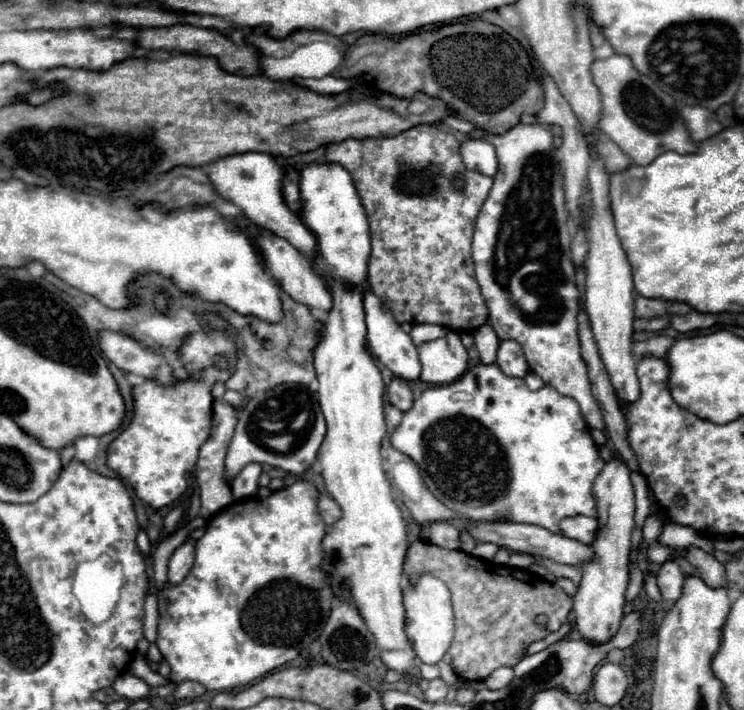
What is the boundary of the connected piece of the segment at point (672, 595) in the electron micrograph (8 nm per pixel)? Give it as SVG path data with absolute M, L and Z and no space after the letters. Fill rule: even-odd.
M666 562L658 570L658 588L662 592L662 598L668 602L676 602L682 596L682 586L684 586L684 572L676 562Z

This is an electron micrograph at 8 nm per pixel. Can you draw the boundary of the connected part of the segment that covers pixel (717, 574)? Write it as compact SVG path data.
M688 548L688 562L692 566L696 566L698 576L704 580L704 584L708 584L710 588L726 588L728 580L724 580L724 566L720 562L716 562L708 552L702 552L698 548Z

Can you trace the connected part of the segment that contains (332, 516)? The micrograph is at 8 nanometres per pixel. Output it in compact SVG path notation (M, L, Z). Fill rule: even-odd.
M320 494L320 500L318 500L318 512L322 516L322 520L326 524L334 524L338 518L340 518L340 506L328 496L328 494Z

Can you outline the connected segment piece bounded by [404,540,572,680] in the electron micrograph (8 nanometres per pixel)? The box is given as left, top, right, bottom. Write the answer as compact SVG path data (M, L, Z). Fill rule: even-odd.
M424 540L410 544L404 572L410 580L428 572L448 584L456 616L456 634L448 652L452 656L452 668L462 680L486 680L500 666L516 666L524 658L526 648L546 638L548 632L560 630L572 610L572 598L562 588L530 570L480 562L480 558L462 550L446 550ZM536 614L550 618L546 630L534 624Z

